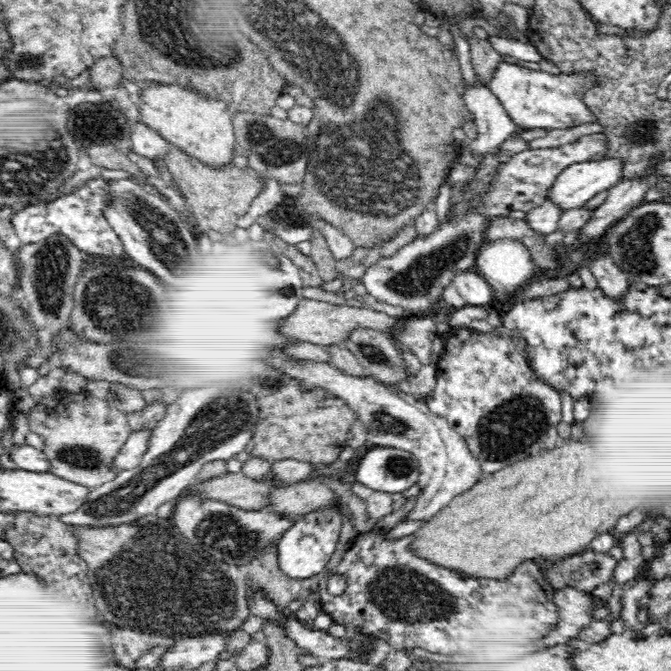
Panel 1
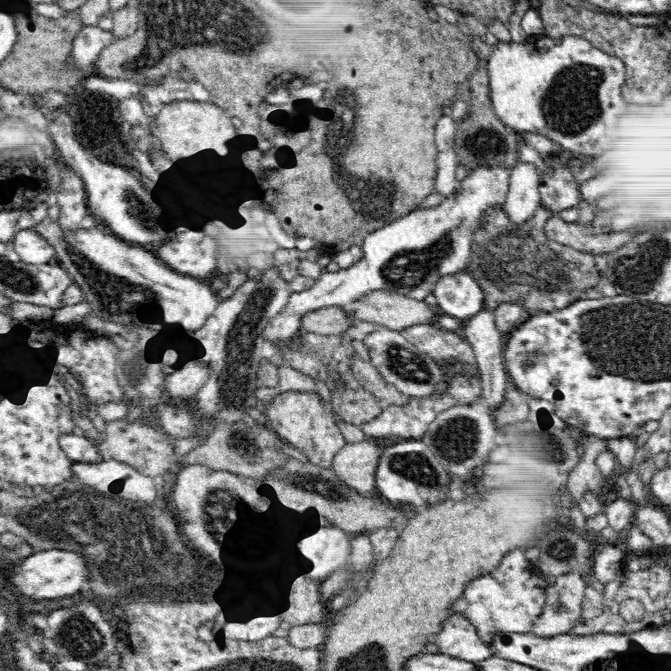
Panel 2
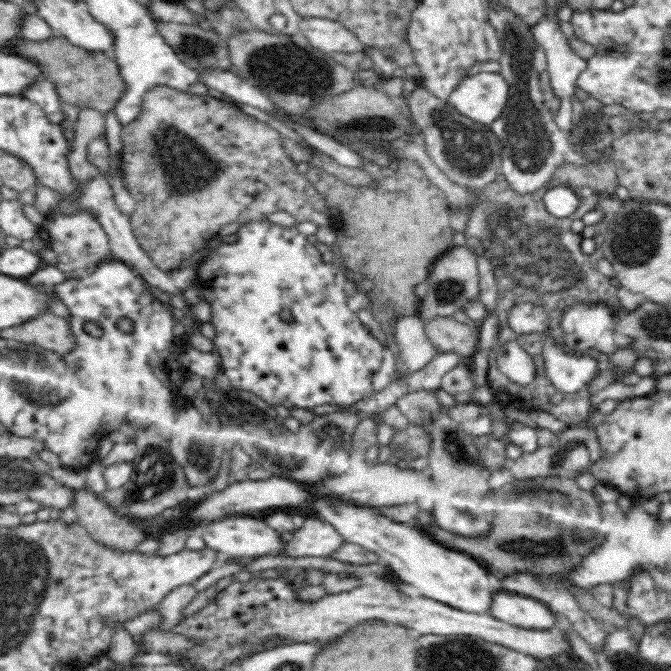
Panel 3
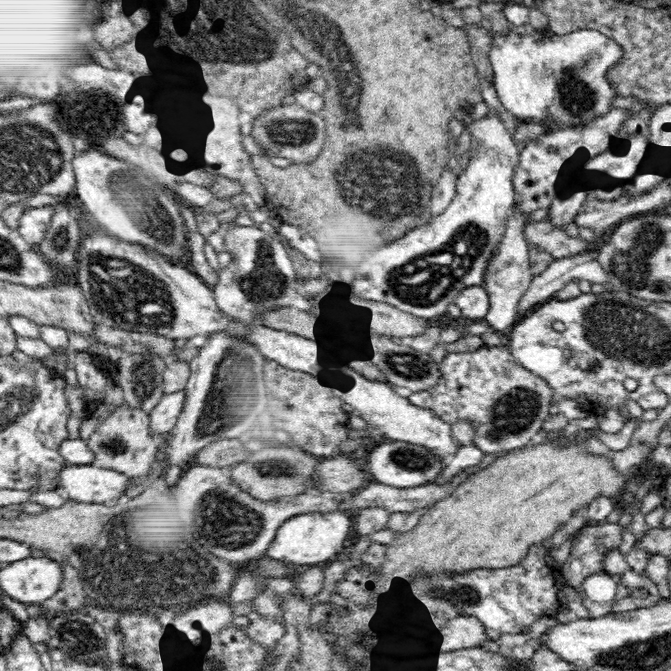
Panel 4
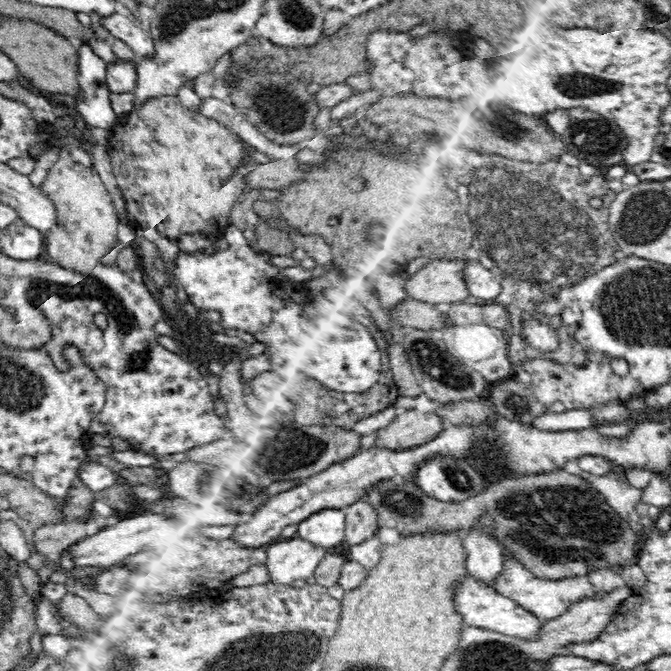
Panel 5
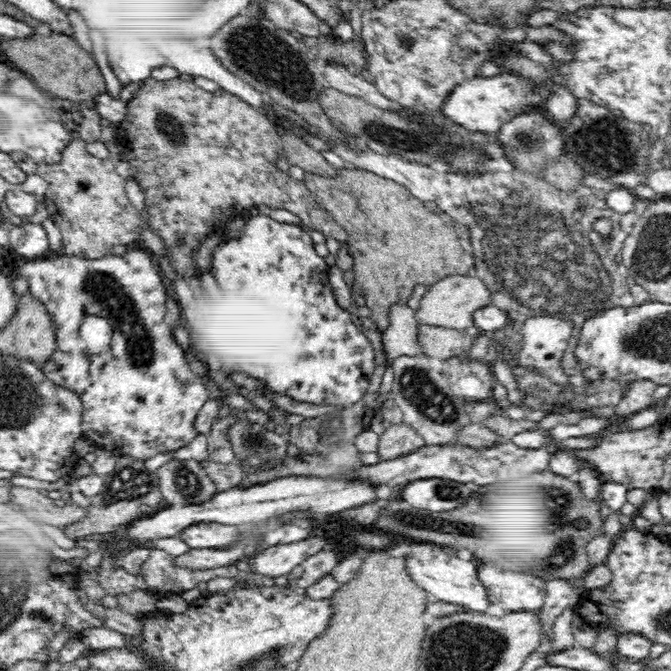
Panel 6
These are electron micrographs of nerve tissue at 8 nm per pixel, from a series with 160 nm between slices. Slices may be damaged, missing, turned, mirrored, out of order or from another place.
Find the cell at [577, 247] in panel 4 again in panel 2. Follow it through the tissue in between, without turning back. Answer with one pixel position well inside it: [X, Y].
[595, 240]

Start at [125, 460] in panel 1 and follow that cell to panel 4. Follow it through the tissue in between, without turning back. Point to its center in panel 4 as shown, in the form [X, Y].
[165, 416]

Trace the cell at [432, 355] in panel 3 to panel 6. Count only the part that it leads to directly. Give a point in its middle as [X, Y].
[401, 339]

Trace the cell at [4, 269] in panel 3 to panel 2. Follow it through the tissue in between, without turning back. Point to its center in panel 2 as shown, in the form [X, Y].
[33, 250]

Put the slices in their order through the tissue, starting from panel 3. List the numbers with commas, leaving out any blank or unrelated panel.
3, 6, 5, 2, 4, 1

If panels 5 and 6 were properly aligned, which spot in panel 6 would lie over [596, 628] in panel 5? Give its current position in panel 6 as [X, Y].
[554, 620]

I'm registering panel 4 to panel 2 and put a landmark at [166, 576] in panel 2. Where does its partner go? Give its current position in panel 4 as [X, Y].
[151, 566]

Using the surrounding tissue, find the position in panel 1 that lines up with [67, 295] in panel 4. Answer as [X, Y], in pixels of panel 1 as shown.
[51, 298]

